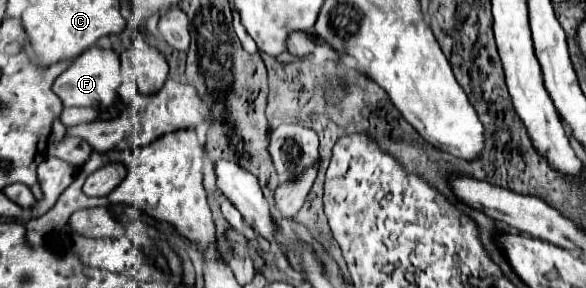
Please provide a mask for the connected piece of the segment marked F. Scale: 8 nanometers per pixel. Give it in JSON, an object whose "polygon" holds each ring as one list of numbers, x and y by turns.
{"polygon":[[93,46,85,50,75,62,55,80,53,92,61,98,63,106,93,106,99,110,107,110,117,100,117,86,121,84,119,74,119,54,115,50,103,50]]}

